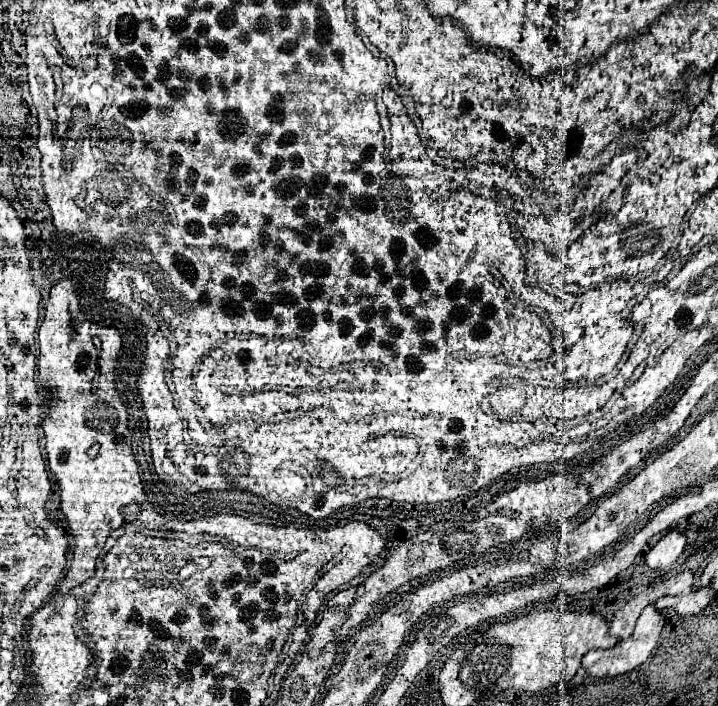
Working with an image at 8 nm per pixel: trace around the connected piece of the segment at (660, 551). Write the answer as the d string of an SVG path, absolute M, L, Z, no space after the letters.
M669 531L665 537L661 537L653 549L645 555L645 561L651 569L667 569L677 561L677 557L685 549L685 535L679 531Z

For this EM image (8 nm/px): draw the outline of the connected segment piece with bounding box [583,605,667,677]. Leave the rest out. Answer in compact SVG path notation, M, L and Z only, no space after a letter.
M649 605L643 609L641 617L637 619L637 625L635 625L635 631L629 639L623 639L619 641L615 647L611 649L593 649L589 651L585 657L583 657L583 667L589 675L593 677L615 677L615 675L621 675L621 673L627 673L635 667L639 667L641 663L647 661L647 657L651 655L651 651L655 649L657 641L659 641L659 635L665 627L665 615L661 611L657 611L655 605Z

